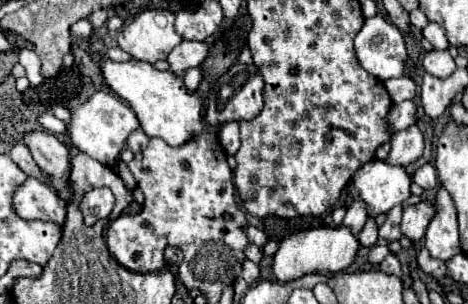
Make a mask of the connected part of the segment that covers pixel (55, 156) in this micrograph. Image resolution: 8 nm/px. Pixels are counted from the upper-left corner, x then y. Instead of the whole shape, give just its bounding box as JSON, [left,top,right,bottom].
[23,129,69,199]

